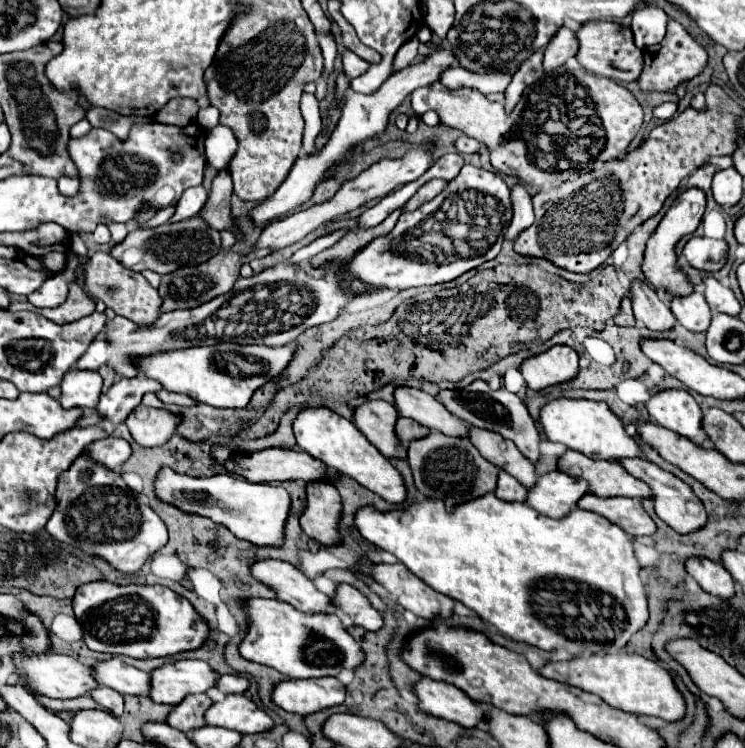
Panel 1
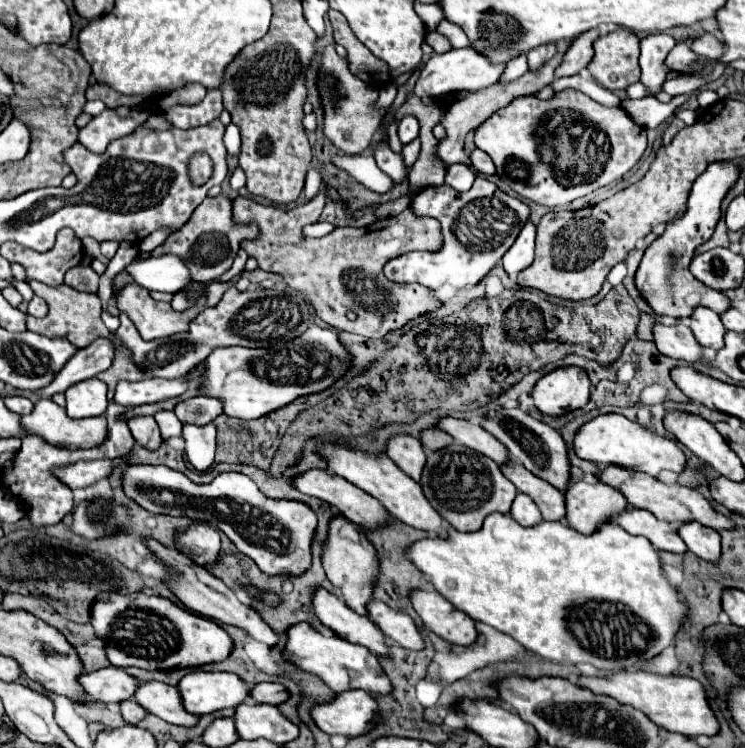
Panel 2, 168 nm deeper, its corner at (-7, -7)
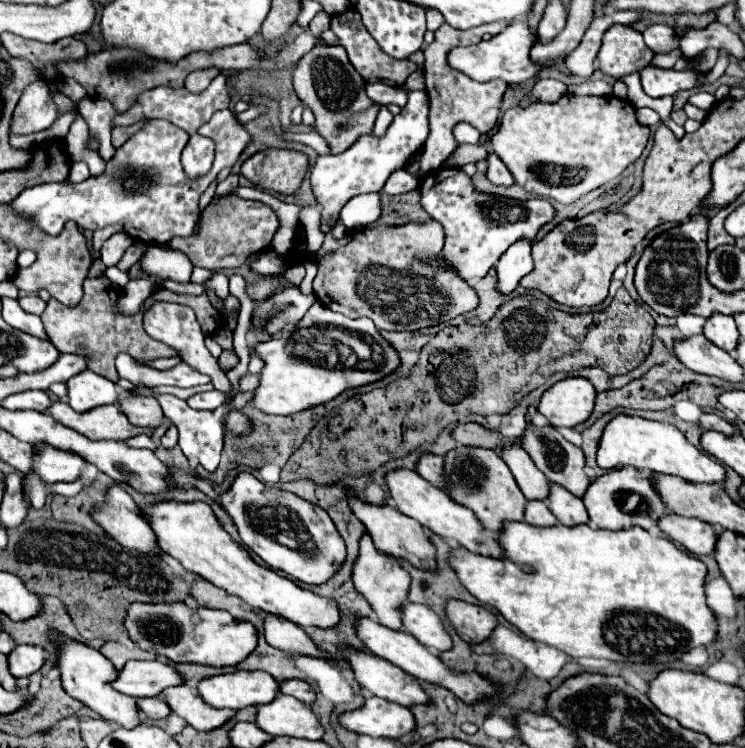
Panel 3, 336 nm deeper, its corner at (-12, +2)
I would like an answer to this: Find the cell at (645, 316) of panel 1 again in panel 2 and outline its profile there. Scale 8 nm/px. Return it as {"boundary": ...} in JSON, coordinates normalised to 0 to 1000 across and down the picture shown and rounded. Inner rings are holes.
{"boundary":[[[909,430],[906,436],[879,433],[877,455],[879,455],[885,471],[893,476],[901,476],[909,481],[922,481],[922,484],[941,481],[941,463],[933,455],[925,436],[919,436],[917,430]]]}

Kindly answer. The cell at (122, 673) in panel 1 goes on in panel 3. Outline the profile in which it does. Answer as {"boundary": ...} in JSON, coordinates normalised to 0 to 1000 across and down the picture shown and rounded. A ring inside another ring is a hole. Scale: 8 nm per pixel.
{"boundary":[[[252,910],[252,916],[239,916],[236,921],[226,921],[220,934],[226,937],[231,953],[250,961],[250,967],[266,977],[293,975],[317,956],[314,948],[290,948],[274,940],[260,910]]]}

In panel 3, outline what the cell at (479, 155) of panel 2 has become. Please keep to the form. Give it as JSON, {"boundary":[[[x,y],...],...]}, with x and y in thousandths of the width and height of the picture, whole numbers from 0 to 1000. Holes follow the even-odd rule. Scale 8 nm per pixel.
{"boundary":[[[658,205],[658,210],[655,210],[655,231],[652,231],[652,237],[663,247],[677,247],[677,250],[690,247],[687,231],[679,226],[679,221],[671,215],[671,210],[666,205]]]}

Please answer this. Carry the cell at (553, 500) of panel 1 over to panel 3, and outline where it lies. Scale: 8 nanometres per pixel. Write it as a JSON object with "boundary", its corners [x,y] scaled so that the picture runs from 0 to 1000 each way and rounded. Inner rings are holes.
{"boundary":[[[851,624],[824,627],[808,638],[800,638],[795,648],[789,651],[789,659],[784,662],[781,670],[789,680],[792,697],[805,707],[819,707],[819,710],[843,707],[843,705],[862,705],[870,710],[881,705],[891,689],[899,686],[886,659],[881,659],[872,632],[851,627]]]}

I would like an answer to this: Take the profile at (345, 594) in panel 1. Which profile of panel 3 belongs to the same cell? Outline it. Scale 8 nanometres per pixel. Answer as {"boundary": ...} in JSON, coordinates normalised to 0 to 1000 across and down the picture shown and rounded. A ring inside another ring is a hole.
{"boundary":[[[550,806],[542,809],[540,817],[540,833],[542,844],[556,849],[566,862],[583,868],[583,870],[604,870],[607,854],[601,844],[593,836],[593,828],[572,809]]]}

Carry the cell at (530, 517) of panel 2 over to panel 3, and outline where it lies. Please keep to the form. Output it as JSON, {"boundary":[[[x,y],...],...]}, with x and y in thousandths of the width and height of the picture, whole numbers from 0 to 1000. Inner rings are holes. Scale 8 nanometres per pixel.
{"boundary":[[[711,670],[706,675],[703,697],[717,705],[741,705],[749,699],[749,694],[741,689],[741,683],[736,680],[736,675],[730,670]]]}

